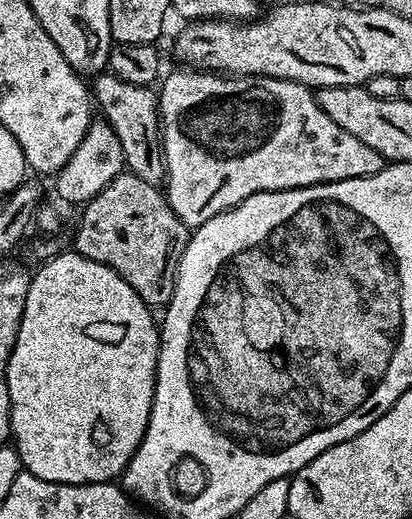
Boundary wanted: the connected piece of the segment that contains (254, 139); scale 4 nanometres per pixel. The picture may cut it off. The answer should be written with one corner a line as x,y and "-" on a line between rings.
183,70
187,72
175,72
167,81
162,81
163,89
158,89
159,119
161,121
161,139
163,141
163,157
167,163
167,178
165,181
165,195
173,214
185,222
188,229
200,228
209,218
213,218
222,212
228,212
235,208
245,198
249,198
258,192
280,192
286,188
308,188
314,184
332,184
338,180
349,178
365,178
369,174
377,174
385,166
385,161
377,150
365,146
365,142
353,138
349,130
341,130
325,110
315,101
315,93
306,84
298,84
292,80
281,78
269,78
268,76
232,76
206,70

